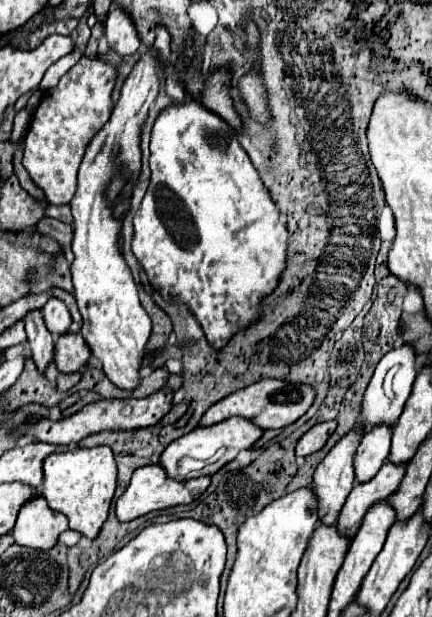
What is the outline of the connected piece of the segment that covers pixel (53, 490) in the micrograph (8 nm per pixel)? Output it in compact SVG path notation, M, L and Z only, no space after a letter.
M109 445L99 447L75 447L59 453L51 453L43 461L43 485L41 493L49 507L65 513L69 519L69 529L79 531L85 537L97 537L101 525L107 519L109 505L117 485L117 467L113 451Z

